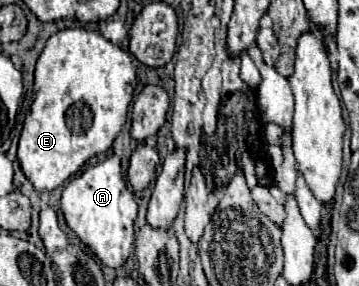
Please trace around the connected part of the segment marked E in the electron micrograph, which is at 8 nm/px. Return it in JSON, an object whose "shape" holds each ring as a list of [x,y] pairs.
{"shape":[[[65,28],[47,40],[35,64],[35,98],[29,114],[25,116],[17,152],[21,170],[37,192],[51,192],[59,188],[67,178],[79,172],[89,158],[111,148],[115,136],[121,132],[127,120],[127,110],[133,100],[135,84],[137,76],[131,56],[123,52],[117,44],[105,40],[101,32],[87,28]]]}

